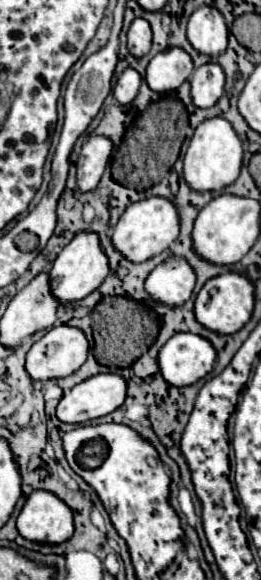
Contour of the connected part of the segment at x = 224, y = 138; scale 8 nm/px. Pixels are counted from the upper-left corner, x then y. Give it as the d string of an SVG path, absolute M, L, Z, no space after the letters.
M221 117L207 119L195 129L191 137L191 143L183 161L183 179L193 191L199 191L199 193L223 191L225 187L233 185L233 181L237 181L239 177L239 159L243 161L243 147L231 123Z

